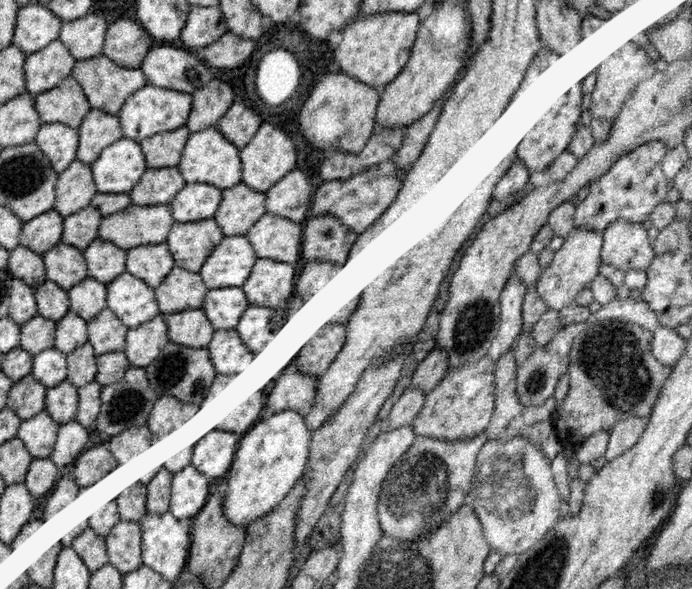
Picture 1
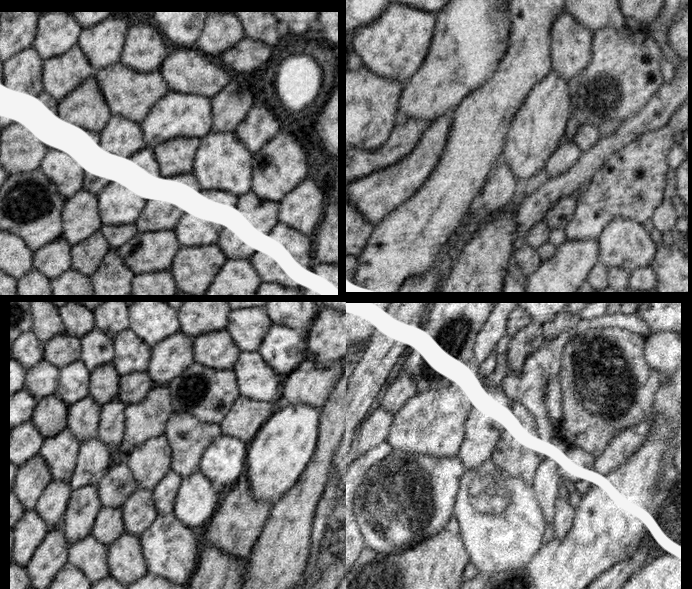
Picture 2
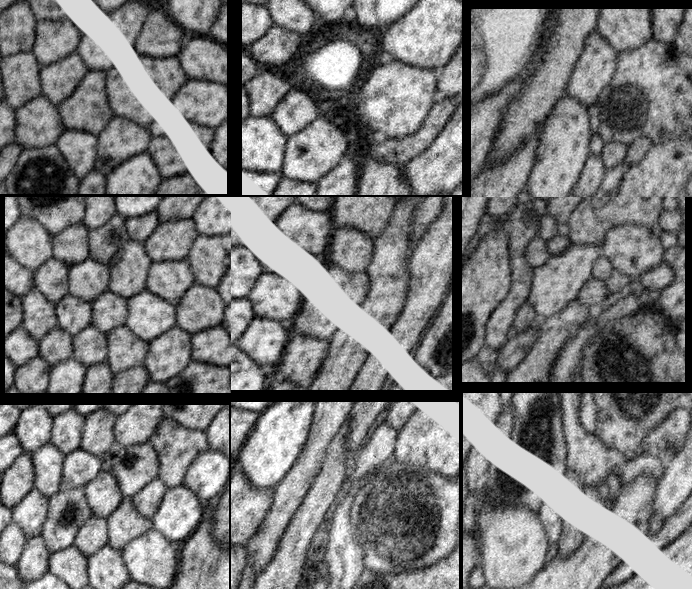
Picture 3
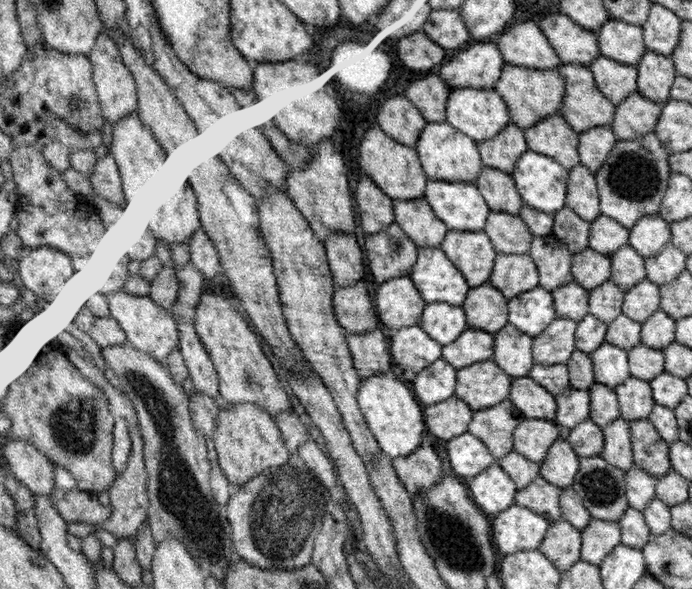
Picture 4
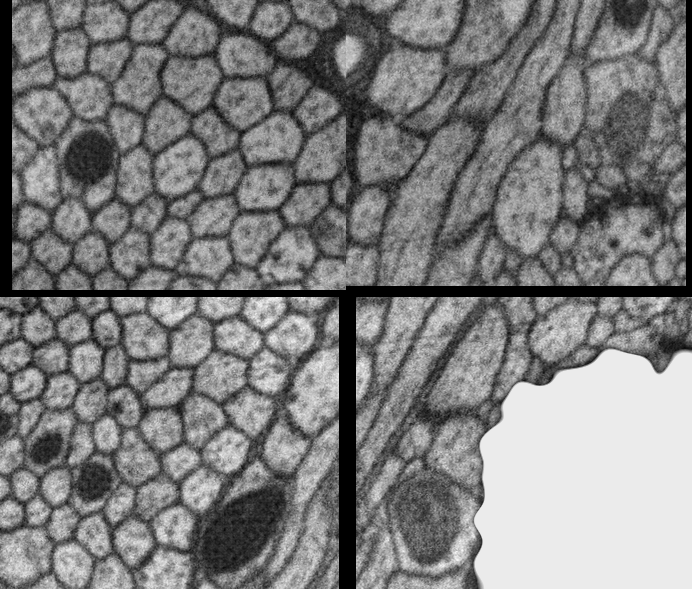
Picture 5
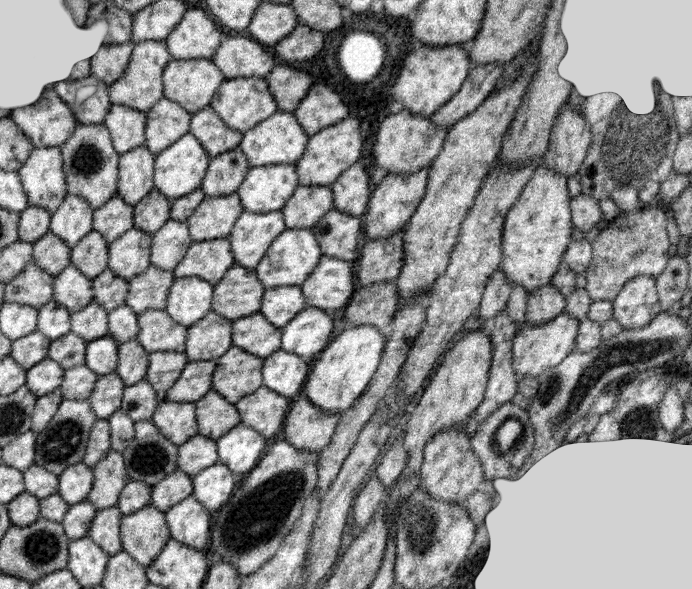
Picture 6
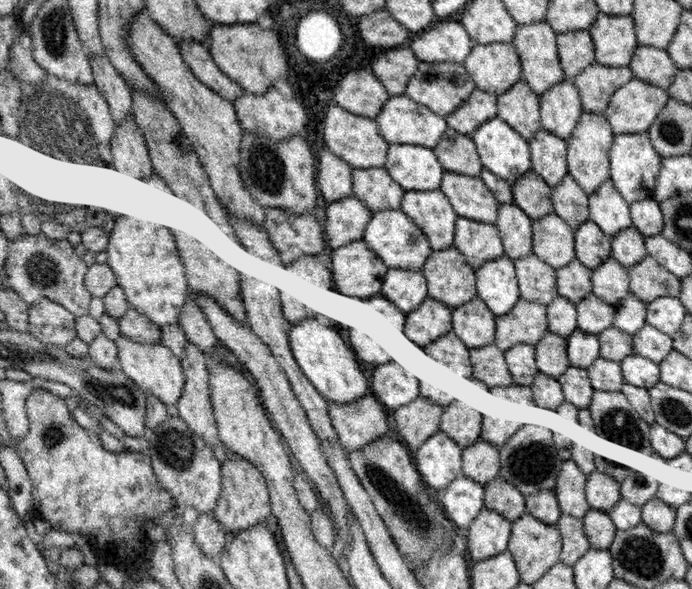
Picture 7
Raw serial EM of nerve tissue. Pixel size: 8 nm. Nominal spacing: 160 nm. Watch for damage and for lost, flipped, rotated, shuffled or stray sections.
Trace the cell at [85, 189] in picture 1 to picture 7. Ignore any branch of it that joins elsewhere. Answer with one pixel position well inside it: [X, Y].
[548, 152]

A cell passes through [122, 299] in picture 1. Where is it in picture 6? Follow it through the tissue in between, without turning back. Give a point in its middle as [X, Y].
[190, 299]

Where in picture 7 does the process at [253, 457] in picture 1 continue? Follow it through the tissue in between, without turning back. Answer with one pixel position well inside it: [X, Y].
[328, 363]

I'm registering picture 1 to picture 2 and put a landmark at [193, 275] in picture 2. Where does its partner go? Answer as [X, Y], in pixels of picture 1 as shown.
[199, 248]

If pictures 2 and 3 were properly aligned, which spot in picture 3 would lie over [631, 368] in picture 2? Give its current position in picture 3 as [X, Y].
[643, 342]

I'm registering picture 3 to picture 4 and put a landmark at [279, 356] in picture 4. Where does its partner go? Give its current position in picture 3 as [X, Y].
[423, 330]

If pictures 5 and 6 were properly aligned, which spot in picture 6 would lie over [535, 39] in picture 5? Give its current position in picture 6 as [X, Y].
[541, 48]

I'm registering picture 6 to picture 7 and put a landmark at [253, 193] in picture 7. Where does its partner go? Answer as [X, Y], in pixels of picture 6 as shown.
[442, 202]

